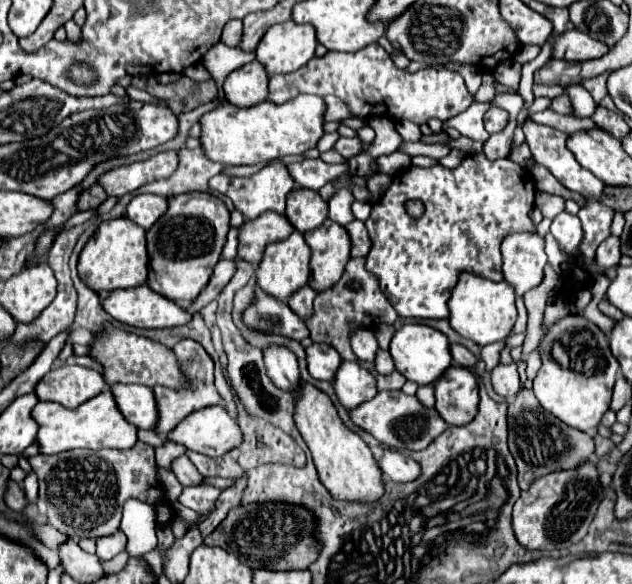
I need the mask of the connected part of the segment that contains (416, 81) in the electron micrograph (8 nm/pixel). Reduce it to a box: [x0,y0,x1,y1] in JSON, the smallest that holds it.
[270,44,474,124]

